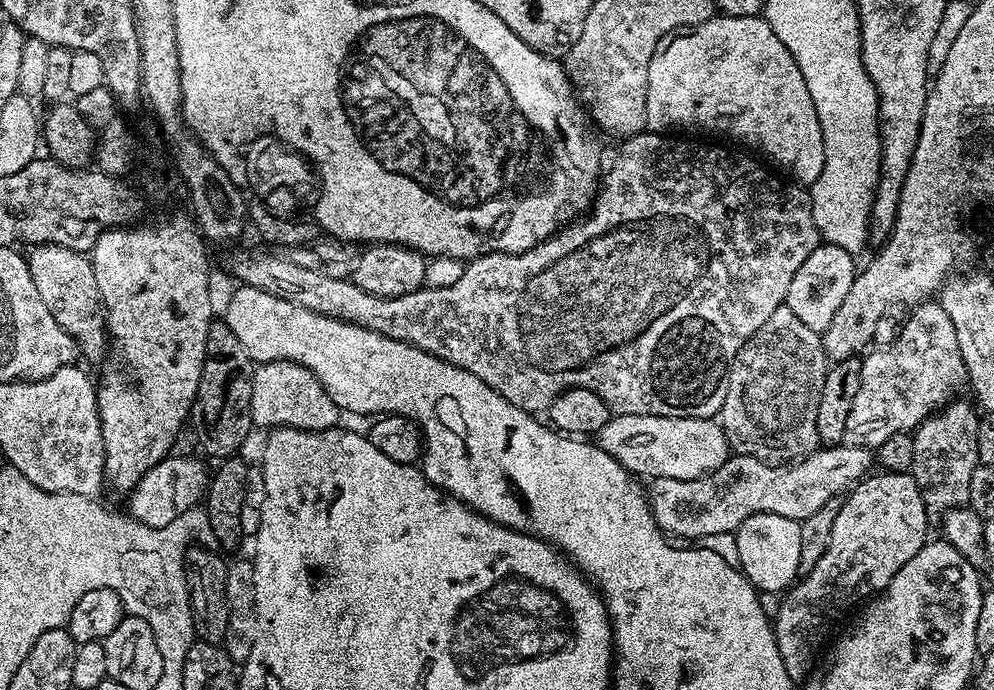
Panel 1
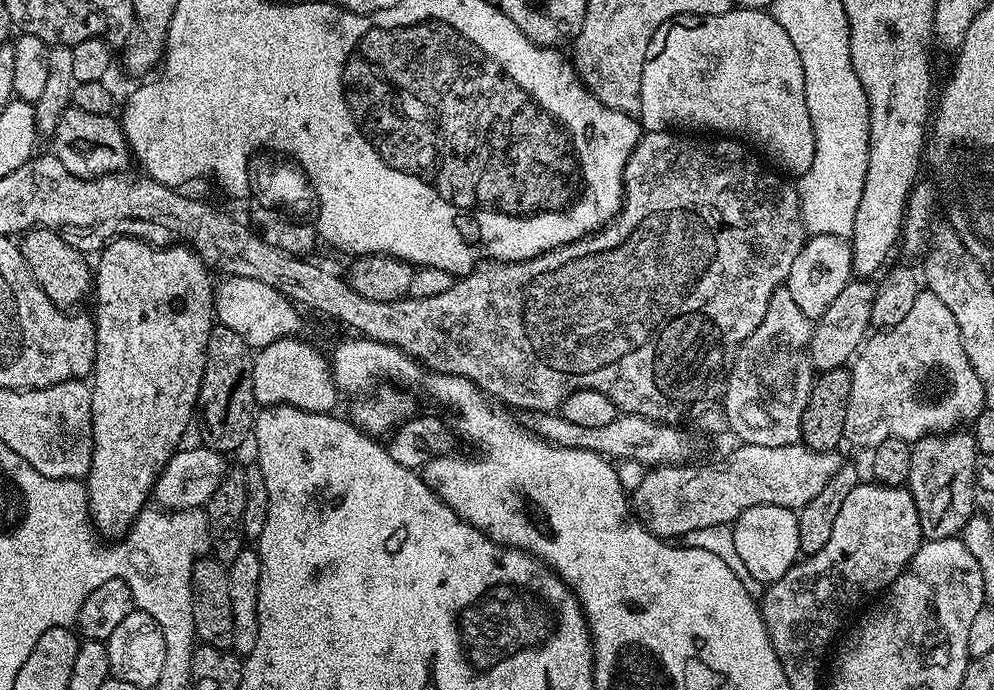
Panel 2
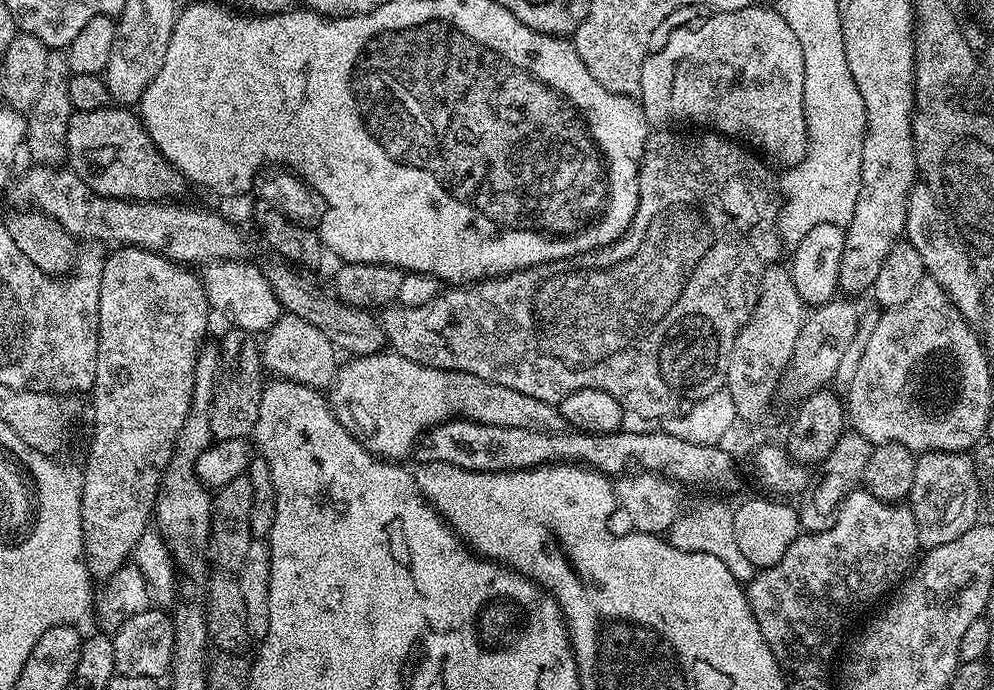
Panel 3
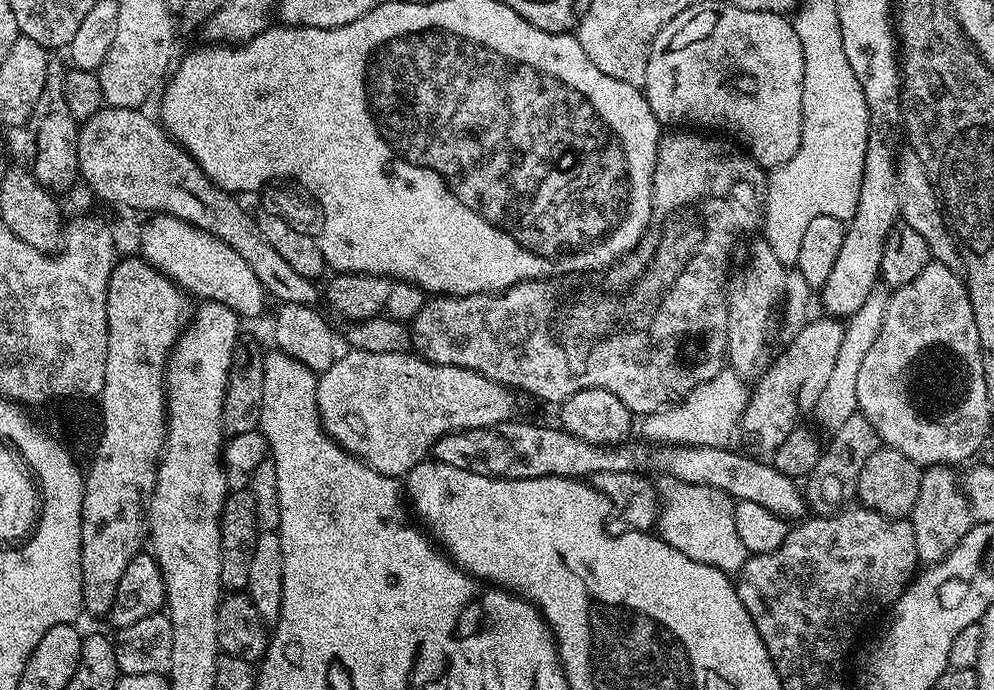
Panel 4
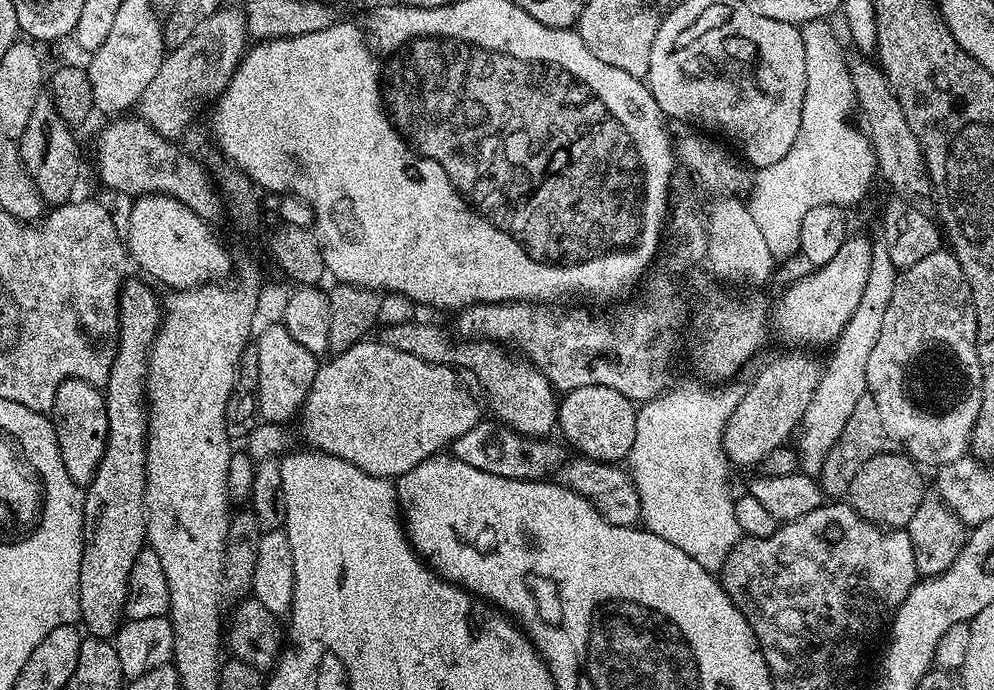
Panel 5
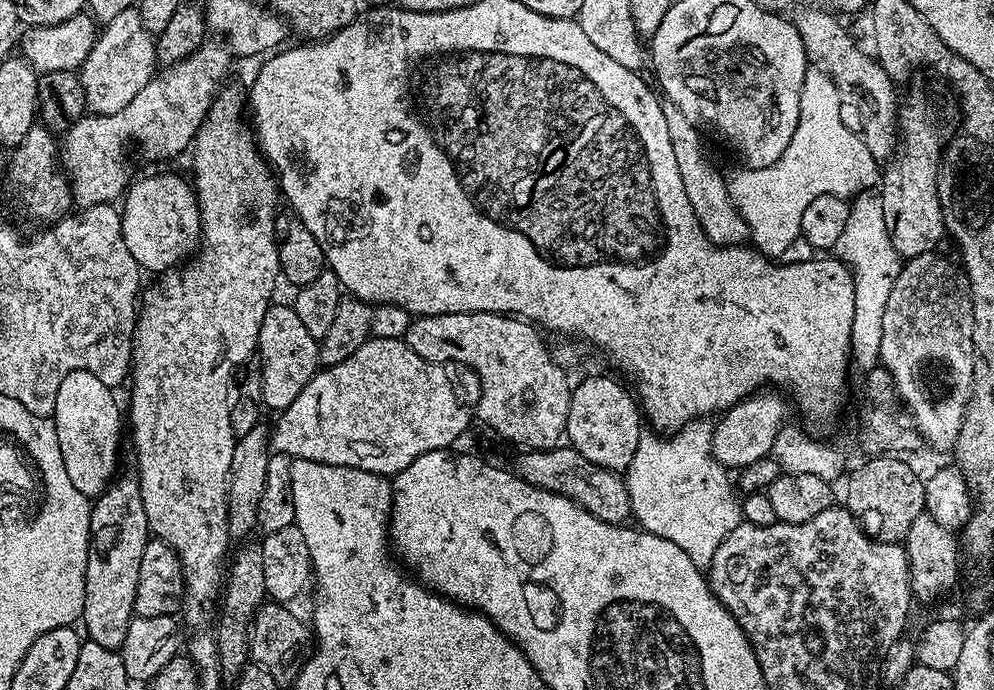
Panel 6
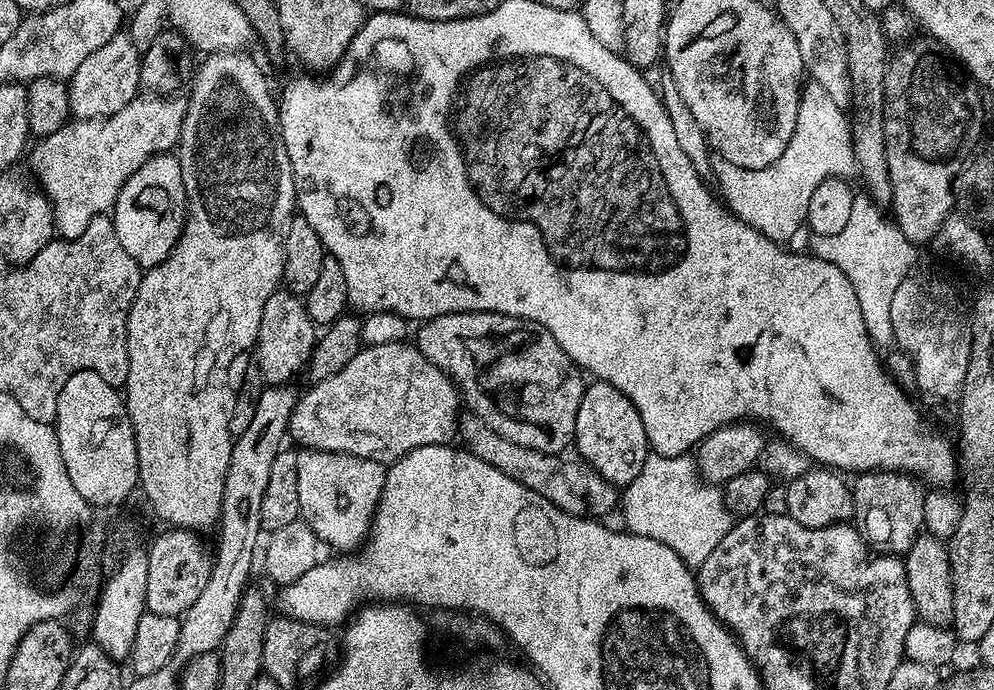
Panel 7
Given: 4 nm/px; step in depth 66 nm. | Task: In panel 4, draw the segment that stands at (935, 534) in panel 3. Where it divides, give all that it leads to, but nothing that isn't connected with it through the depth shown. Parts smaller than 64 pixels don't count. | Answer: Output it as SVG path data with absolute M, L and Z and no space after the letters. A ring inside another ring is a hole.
M933 464L925 467L921 474L921 484L918 486L918 498L914 502L910 515L914 542L916 543L916 558L921 565L931 566L939 560L944 560L962 538L971 530L974 517L968 499L964 497L964 489L951 467Z

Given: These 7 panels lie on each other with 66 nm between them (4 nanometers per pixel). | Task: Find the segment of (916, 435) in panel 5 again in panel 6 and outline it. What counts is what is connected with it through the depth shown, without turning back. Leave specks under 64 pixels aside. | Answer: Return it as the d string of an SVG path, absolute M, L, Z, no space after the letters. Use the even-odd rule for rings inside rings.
M939 251L927 252L911 257L901 267L898 279L894 282L894 290L890 290L890 302L886 302L886 314L882 314L882 346L880 347L880 364L892 376L895 395L899 403L908 407L920 436L932 448L946 453L955 446L959 428L962 426L963 416L966 414L967 403L970 402L970 394L974 386L974 306L970 302L970 286L968 278L955 263L951 264L946 257L940 256Z

